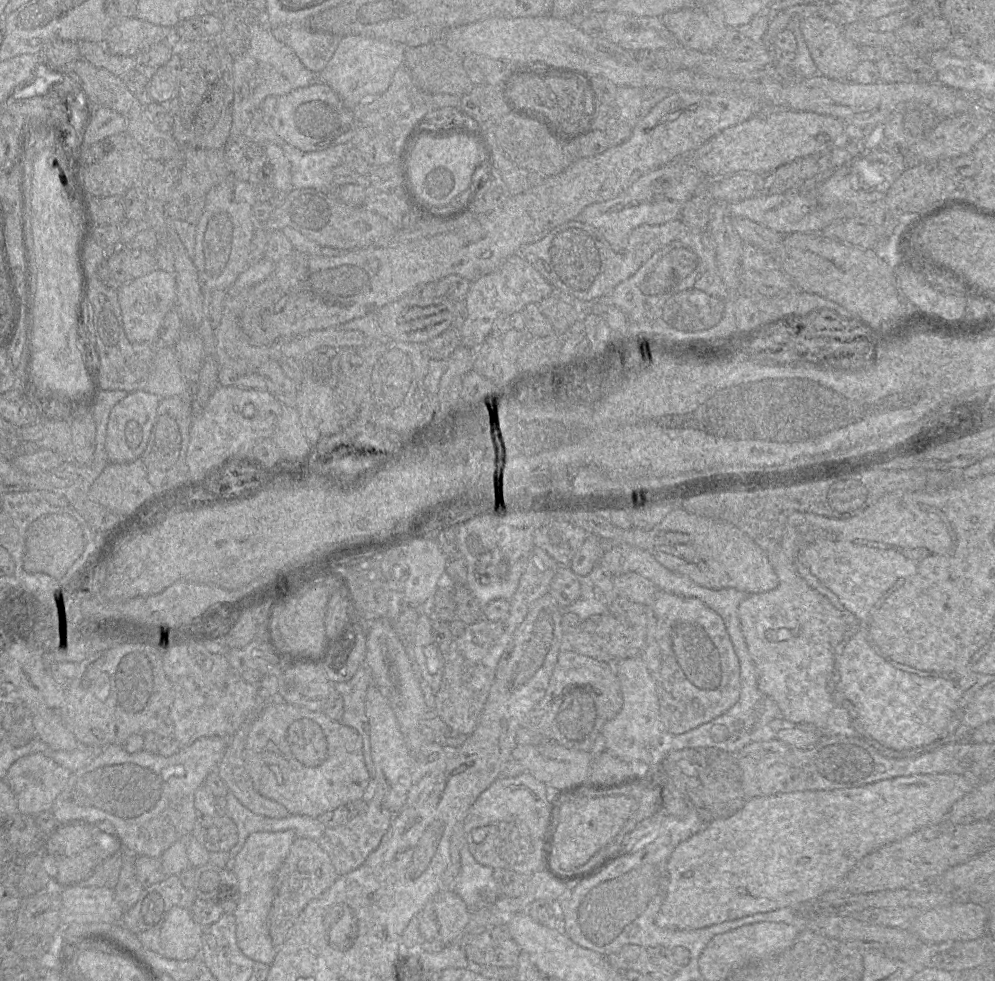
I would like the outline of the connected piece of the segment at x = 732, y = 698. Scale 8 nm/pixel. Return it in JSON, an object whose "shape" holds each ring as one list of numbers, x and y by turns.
{"shape":[[658,590,651,605,646,606,646,617,647,627,645,632,643,660,655,683,659,701,660,719,665,731,673,735,681,734,703,723,710,722,729,710,738,701,740,696,740,665,722,618,697,598,683,597,662,590]]}

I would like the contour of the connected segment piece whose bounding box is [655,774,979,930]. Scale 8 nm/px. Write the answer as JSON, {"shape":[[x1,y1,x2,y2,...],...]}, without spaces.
{"shape":[[917,774,885,779,853,788,796,791,750,798,734,815,727,818,715,818,704,830,681,842,674,849,667,863,669,873,667,895,656,915,655,923,658,927,668,929,700,929,756,913,794,907,800,903,817,899,824,893,835,889,845,875,869,853,884,845,898,841,920,828,946,820,952,806,972,791,977,784,979,783,958,774]]}

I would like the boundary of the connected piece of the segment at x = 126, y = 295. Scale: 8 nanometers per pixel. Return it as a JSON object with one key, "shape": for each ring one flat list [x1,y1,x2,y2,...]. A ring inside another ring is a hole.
{"shape":[[159,269,117,289,124,331,131,343,155,342,166,314,174,308,176,279,174,274]]}

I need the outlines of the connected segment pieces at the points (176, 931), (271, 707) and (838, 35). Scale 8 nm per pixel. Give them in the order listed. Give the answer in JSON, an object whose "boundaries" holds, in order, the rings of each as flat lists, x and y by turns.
{"boundaries":[[[171,908,160,929,162,954,172,960,189,960,200,956,202,949,201,927,189,909]],[[279,698,267,701,252,722,243,760,255,790,283,805,291,815,318,818,339,806,366,798,372,788,363,756,362,737,355,729,330,719,322,711,310,711]],[[809,16,799,20,799,27,818,74,847,80,862,60,862,51,845,36,844,26,819,16]]]}

